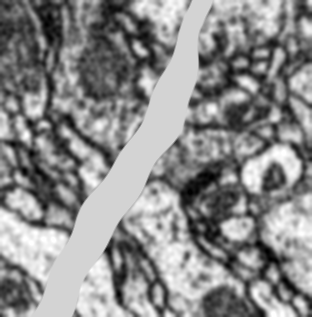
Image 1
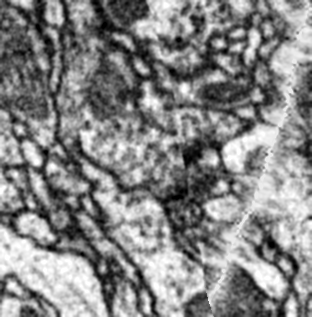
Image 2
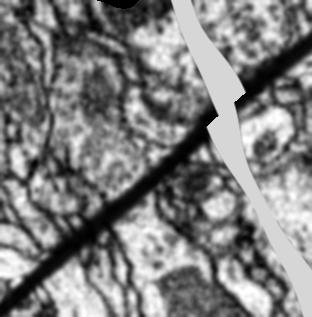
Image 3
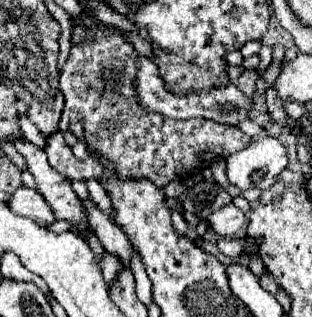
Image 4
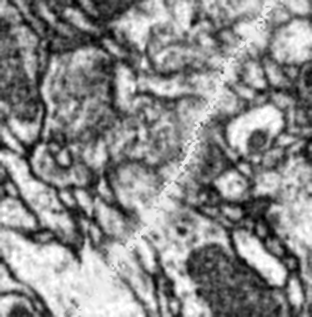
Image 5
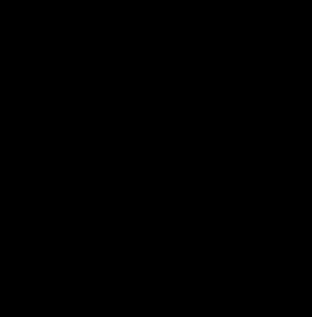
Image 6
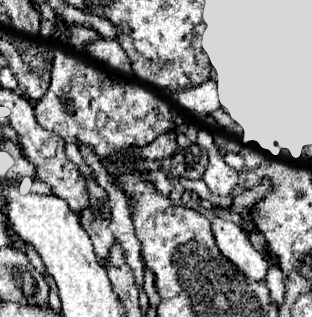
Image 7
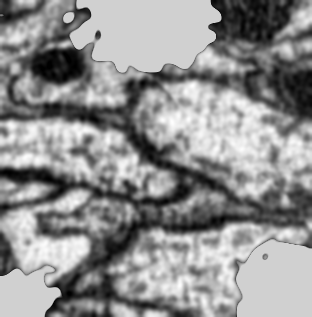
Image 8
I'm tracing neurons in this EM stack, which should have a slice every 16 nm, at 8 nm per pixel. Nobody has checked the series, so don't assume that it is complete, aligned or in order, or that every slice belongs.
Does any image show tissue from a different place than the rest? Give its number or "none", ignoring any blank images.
8

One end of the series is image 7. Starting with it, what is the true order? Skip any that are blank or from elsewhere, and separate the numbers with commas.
7, 5, 4, 3, 2, 1

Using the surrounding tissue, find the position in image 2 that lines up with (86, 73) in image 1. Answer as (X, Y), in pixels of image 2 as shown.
(90, 95)

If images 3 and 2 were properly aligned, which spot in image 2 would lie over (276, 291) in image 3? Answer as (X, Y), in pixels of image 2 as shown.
(287, 269)

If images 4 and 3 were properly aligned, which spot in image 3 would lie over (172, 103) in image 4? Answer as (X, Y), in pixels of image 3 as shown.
(156, 129)

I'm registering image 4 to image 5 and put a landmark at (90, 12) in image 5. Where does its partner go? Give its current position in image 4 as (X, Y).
(114, 5)

